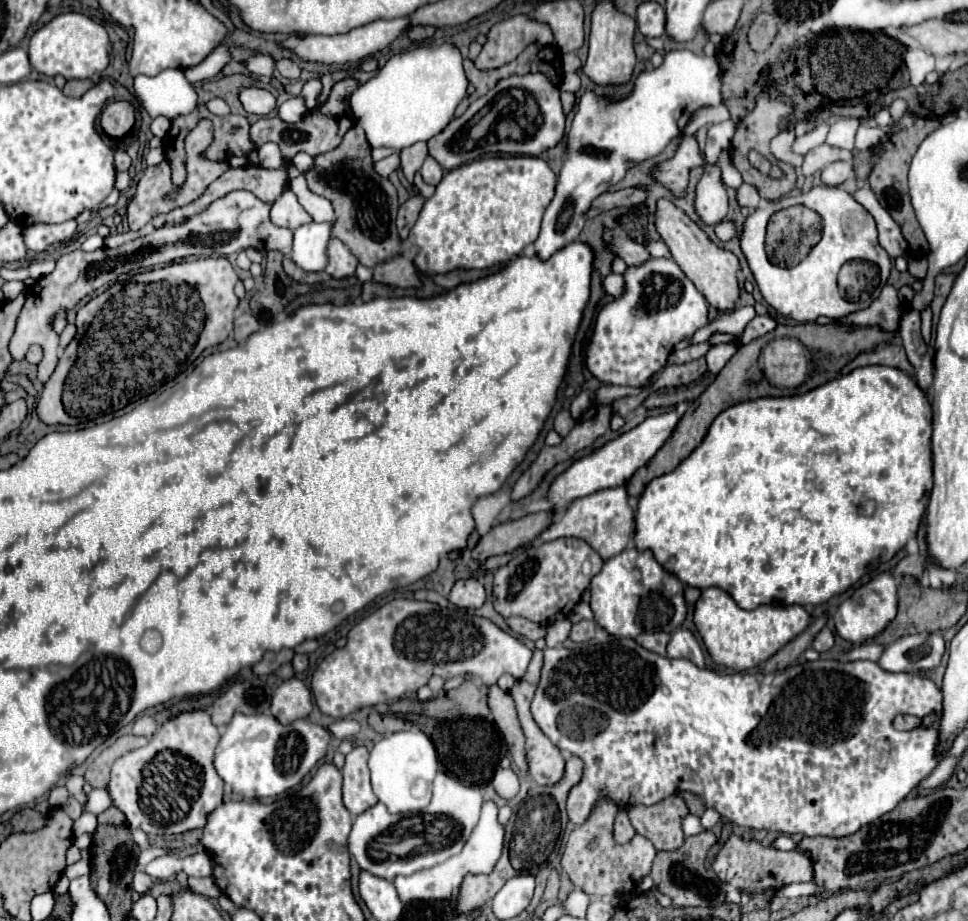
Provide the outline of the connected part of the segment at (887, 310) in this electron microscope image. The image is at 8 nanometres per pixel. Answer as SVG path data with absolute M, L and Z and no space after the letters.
M886 285L882 289L882 297L876 299L874 305L870 305L864 311L852 313L844 317L846 323L856 323L864 327L882 327L882 331L896 333L898 329L898 315L900 315L900 303L896 297L896 289L892 285Z

